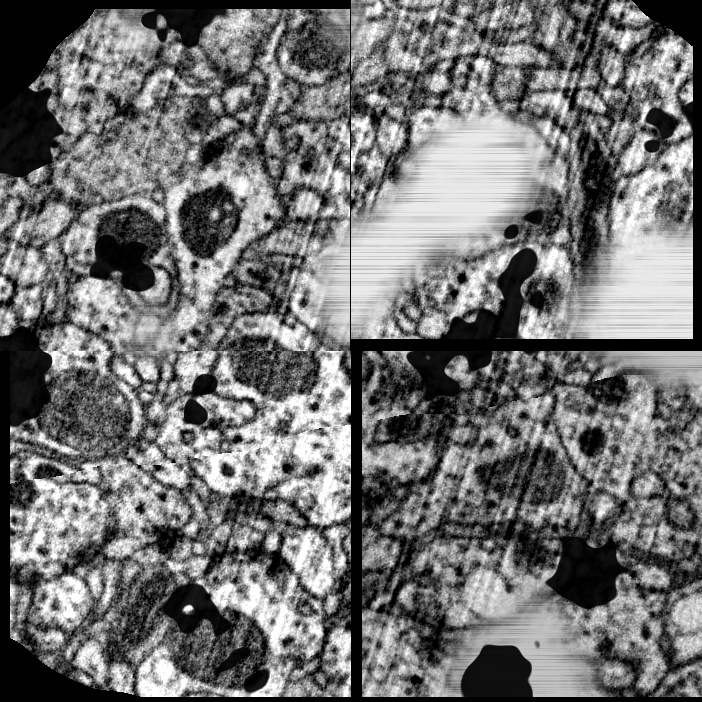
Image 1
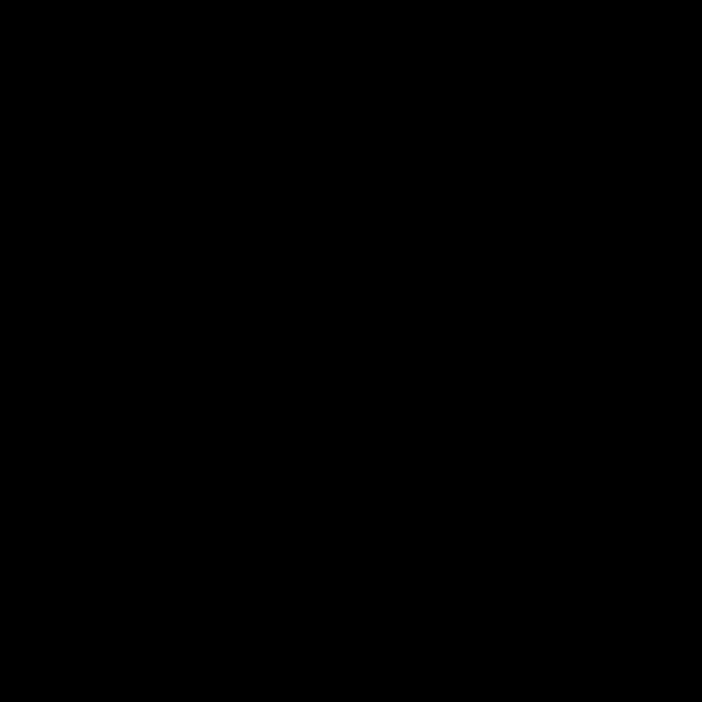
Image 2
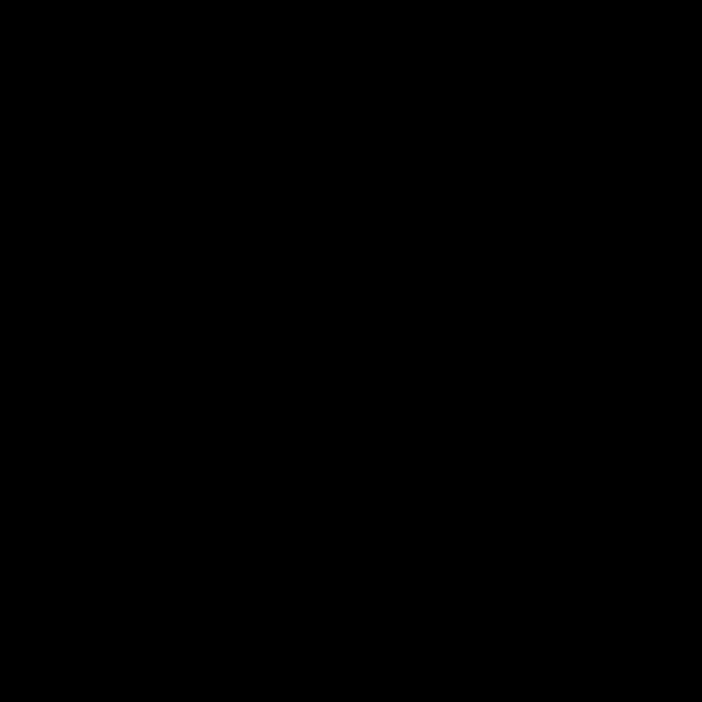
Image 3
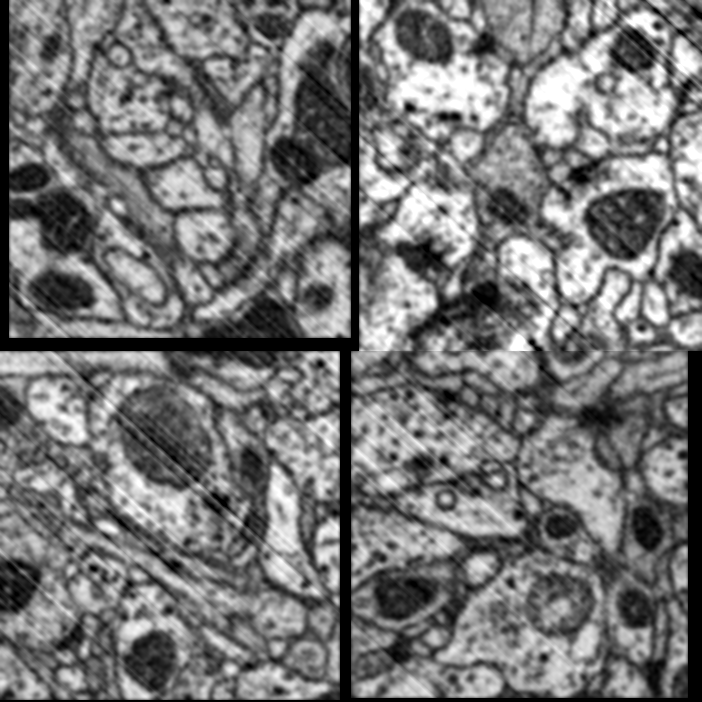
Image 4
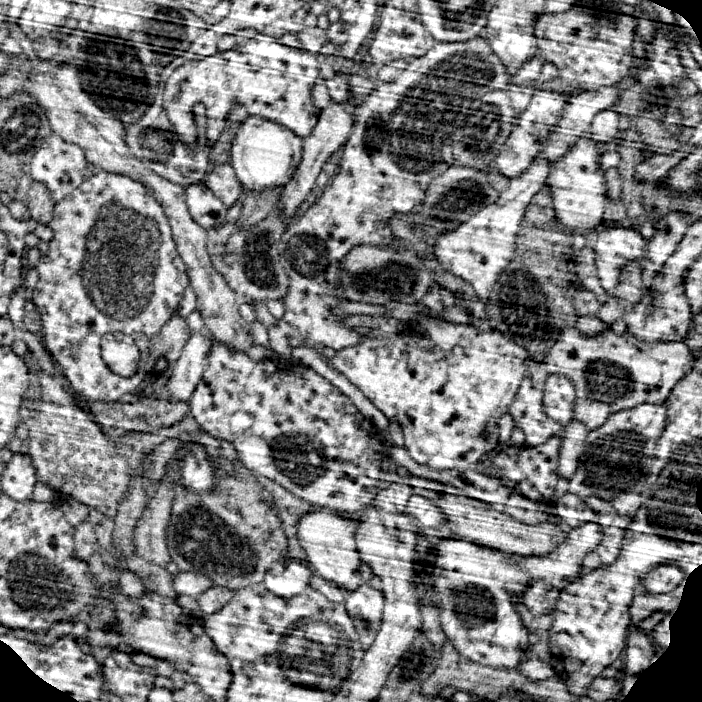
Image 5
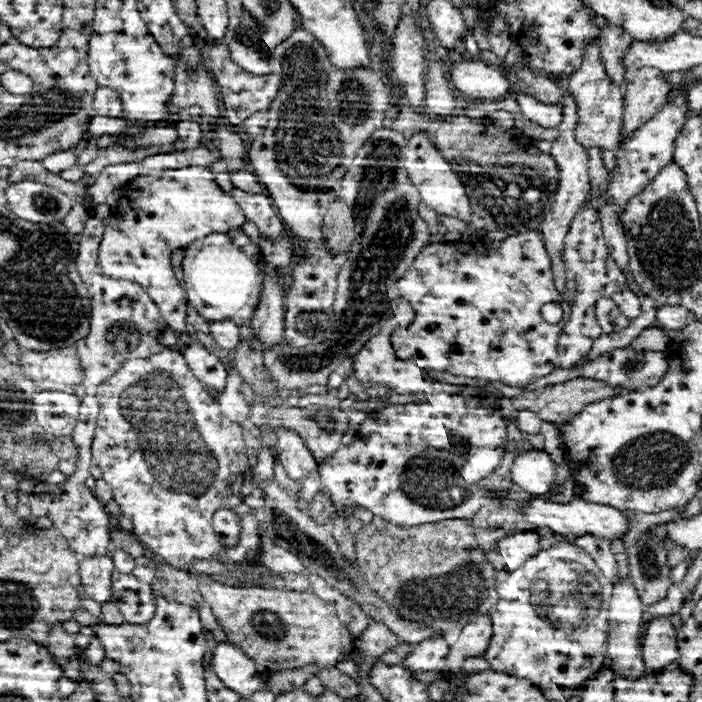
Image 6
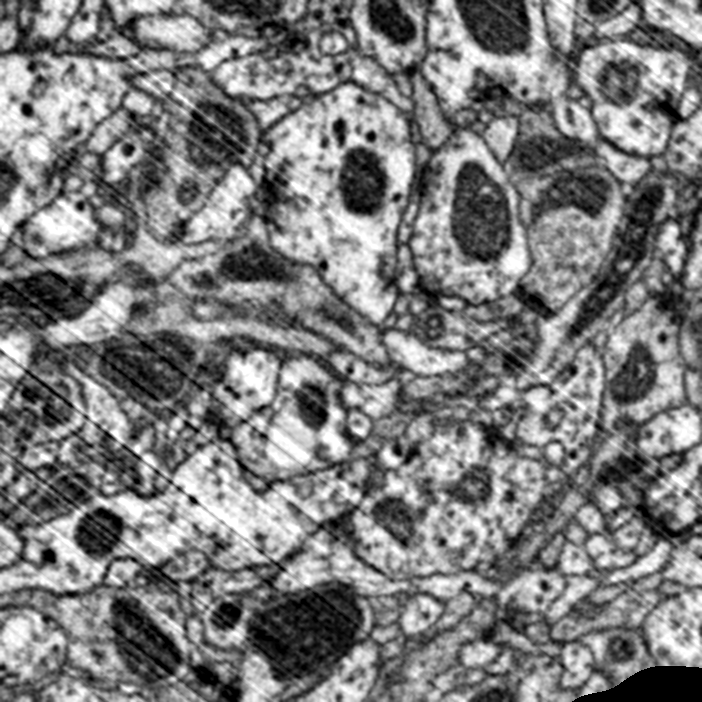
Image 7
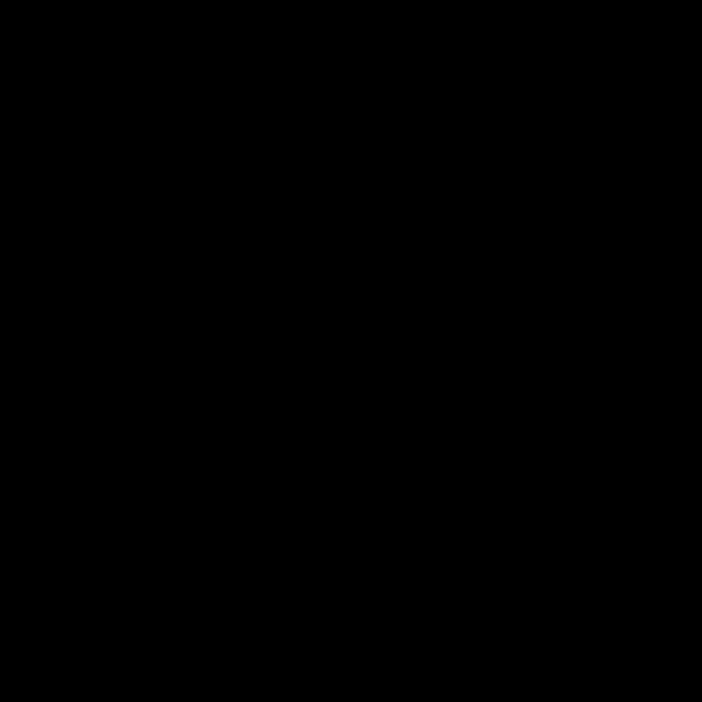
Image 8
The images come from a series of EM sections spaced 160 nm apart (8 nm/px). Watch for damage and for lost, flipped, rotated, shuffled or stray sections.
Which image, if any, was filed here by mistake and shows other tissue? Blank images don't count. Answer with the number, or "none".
none

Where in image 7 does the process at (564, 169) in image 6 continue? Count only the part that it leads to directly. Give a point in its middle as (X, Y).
(267, 113)

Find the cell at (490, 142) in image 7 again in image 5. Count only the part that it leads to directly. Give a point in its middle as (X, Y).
(387, 544)

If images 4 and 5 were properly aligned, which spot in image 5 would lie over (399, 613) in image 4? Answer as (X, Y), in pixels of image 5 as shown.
(187, 557)

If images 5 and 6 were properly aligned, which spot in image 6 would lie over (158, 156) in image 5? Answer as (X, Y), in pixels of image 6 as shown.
(136, 344)

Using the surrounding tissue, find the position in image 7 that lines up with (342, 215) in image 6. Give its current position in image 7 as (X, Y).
(224, 327)

